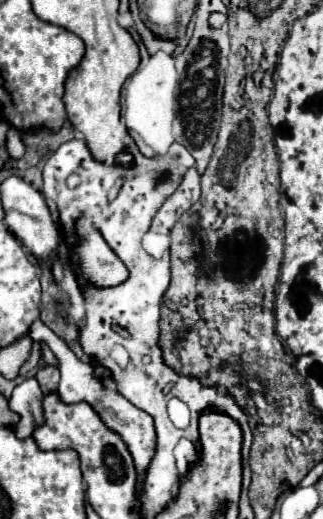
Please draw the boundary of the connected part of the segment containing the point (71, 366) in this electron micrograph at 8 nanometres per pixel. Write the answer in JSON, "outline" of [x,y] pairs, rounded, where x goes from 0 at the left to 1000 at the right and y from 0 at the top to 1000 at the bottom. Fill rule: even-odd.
{"outline":[[[115,617],[102,628],[96,628],[96,640],[90,647],[108,655],[108,659],[133,659],[158,671],[158,678],[183,690],[183,713],[189,713],[189,732],[183,732],[183,748],[176,748],[176,759],[183,759],[183,771],[201,775],[201,778],[226,778],[226,775],[269,775],[269,778],[288,778],[288,786],[300,786],[300,798],[313,802],[313,809],[325,809],[325,821],[350,832],[362,832],[375,840],[375,848],[387,848],[412,886],[418,886],[418,898],[424,898],[424,913],[430,913],[430,929],[443,933],[449,925],[449,906],[474,882],[474,871],[480,871],[480,821],[474,821],[474,805],[461,798],[449,798],[443,790],[418,786],[412,778],[399,778],[399,771],[387,771],[362,751],[344,751],[344,748],[325,748],[325,740],[313,740],[313,732],[300,732],[300,724],[288,724],[288,709],[276,697],[263,694],[245,694],[220,671],[183,655],[127,617]]]}

